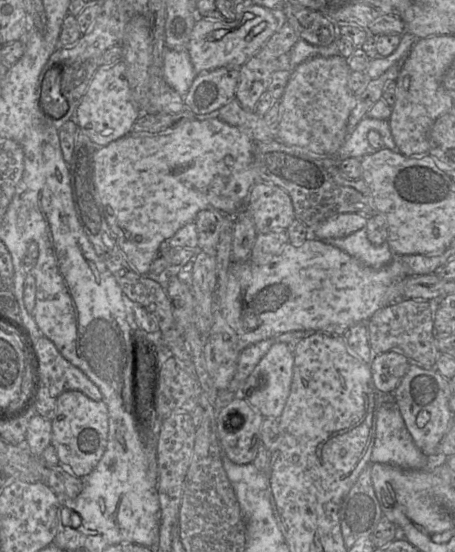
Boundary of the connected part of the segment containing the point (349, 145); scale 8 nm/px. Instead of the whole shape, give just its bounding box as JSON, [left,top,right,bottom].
[337,116,397,161]

